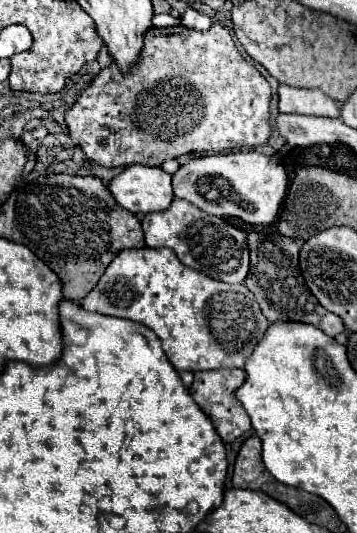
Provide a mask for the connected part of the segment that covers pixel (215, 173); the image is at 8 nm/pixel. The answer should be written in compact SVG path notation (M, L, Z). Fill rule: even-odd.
M236 151L236 153L222 153L222 155L190 159L188 163L180 165L180 169L172 175L174 197L186 199L210 215L238 217L250 225L270 225L276 219L278 207L286 195L286 185L288 185L288 175L284 171L284 165L280 163L280 157L276 157L276 155L266 157L256 151Z

